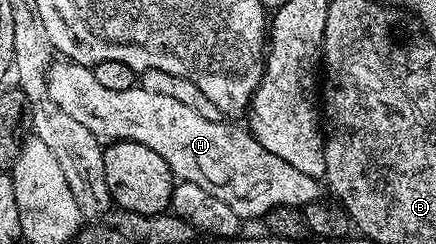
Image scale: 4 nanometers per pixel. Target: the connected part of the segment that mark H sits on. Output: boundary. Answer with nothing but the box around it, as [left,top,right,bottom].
[48,59,321,219]

